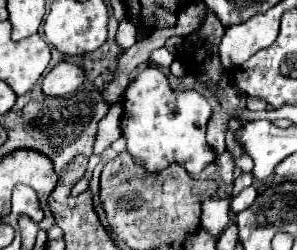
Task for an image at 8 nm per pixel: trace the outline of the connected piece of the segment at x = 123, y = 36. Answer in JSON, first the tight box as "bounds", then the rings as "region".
{"bounds":[115,16,137,49],"region":[[[127,16],[119,23],[118,30],[115,35],[117,44],[123,49],[128,49],[137,42],[137,27]]]}

